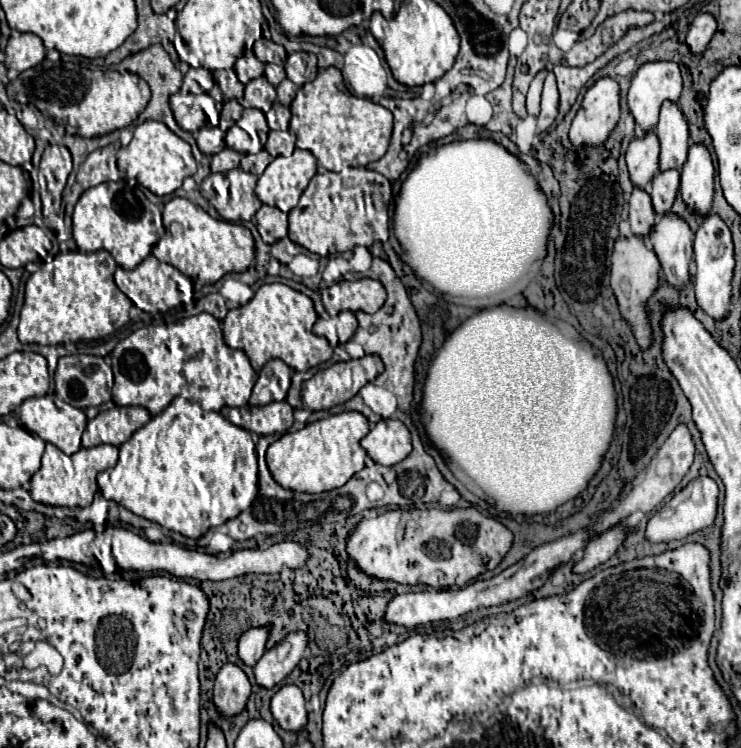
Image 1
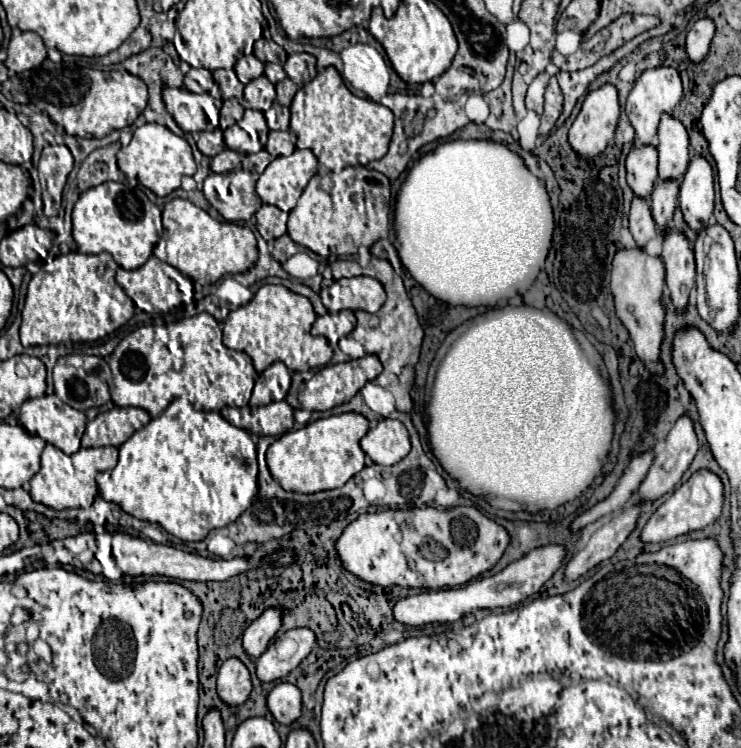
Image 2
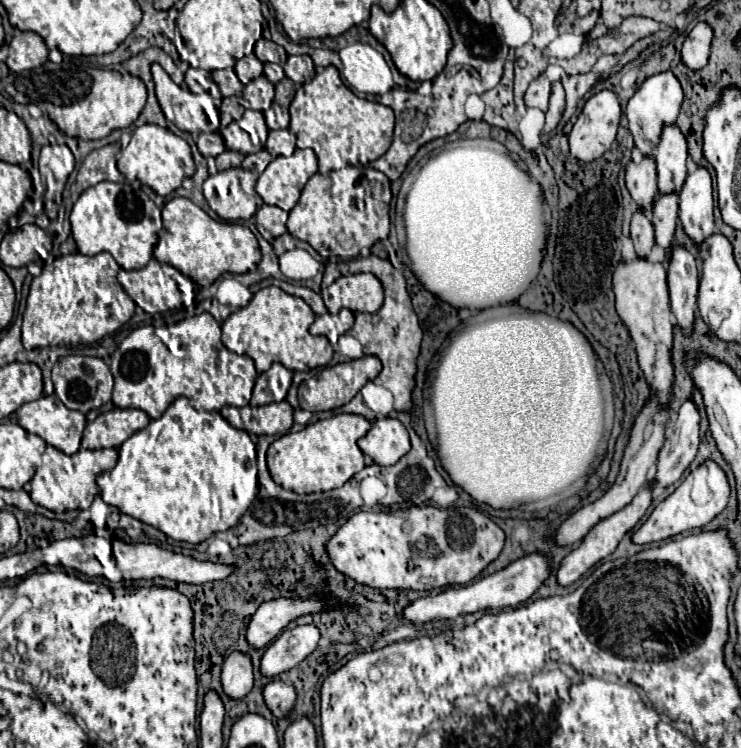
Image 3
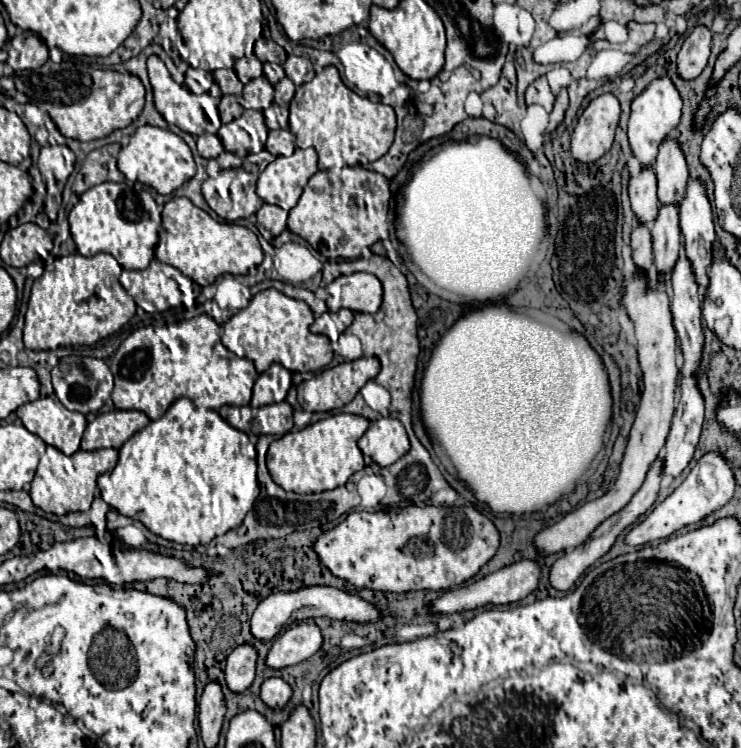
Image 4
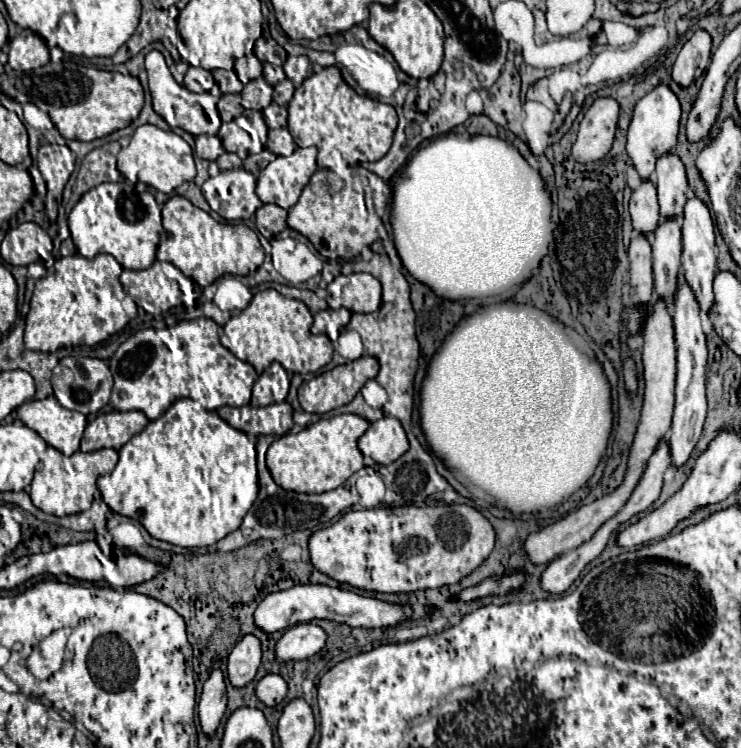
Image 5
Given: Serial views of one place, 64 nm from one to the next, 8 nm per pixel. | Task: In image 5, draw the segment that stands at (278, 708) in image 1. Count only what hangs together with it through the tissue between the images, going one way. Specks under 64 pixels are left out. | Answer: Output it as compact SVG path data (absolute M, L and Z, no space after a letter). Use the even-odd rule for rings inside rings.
M266 674L258 684L256 684L256 696L260 698L260 702L264 702L266 706L276 706L284 700L288 692L286 682L282 680L282 676L278 674Z

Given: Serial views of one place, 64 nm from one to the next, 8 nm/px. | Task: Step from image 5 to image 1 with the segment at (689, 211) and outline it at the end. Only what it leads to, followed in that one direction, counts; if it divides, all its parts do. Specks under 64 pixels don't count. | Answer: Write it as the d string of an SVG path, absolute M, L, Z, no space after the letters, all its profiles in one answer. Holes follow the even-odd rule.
M692 144L688 160L680 172L680 194L686 208L698 216L708 216L714 198L714 164L704 144Z

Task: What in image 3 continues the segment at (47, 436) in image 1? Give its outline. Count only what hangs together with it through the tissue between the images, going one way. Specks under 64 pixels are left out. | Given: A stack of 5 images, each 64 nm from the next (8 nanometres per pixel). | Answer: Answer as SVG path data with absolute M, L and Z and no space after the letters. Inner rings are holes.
M42 396L18 408L18 422L24 430L40 436L46 444L74 454L80 450L86 418L82 412L68 410L56 396Z

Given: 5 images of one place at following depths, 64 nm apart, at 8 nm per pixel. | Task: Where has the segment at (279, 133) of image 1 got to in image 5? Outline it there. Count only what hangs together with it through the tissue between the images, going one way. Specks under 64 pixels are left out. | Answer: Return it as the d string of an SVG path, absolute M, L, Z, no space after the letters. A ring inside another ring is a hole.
M278 128L269 130L266 148L278 156L290 156L296 144L287 128Z

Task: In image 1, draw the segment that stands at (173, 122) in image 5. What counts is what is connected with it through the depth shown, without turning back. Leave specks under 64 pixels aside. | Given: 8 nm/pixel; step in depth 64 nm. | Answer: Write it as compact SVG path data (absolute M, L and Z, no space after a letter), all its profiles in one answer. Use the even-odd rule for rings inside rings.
M176 92L170 96L170 110L182 130L196 132L202 126L218 126L216 106L208 94Z

